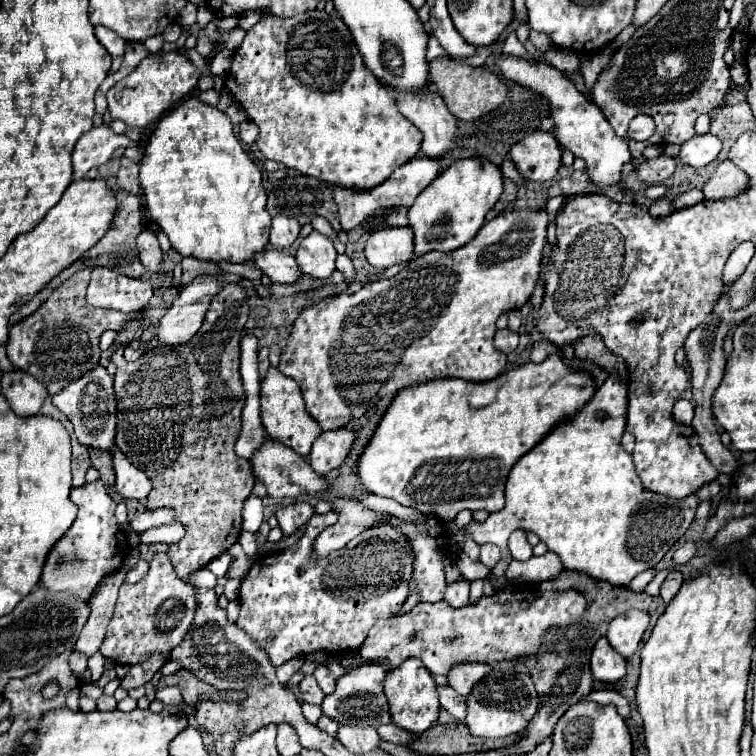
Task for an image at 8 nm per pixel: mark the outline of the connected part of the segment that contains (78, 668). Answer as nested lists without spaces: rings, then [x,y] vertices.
[[[73,652],[69,658],[69,666],[77,676],[81,676],[81,672],[87,670],[87,656],[81,652]]]

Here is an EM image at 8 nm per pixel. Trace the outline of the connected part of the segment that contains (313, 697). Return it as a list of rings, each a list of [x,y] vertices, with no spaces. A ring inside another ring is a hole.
[[[307,674],[299,682],[297,690],[299,690],[299,696],[303,698],[303,702],[307,702],[307,704],[321,704],[323,698],[325,698],[325,694],[321,692],[321,688],[317,686],[317,682],[315,682],[315,678],[311,674]]]

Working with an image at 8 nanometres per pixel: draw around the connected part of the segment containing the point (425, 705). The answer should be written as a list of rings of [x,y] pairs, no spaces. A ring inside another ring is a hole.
[[[405,660],[401,668],[395,668],[385,678],[385,696],[389,700],[389,712],[393,724],[397,724],[403,730],[421,734],[425,732],[437,718],[439,718],[439,696],[437,696],[437,684],[431,676],[431,672],[421,664],[421,660]]]

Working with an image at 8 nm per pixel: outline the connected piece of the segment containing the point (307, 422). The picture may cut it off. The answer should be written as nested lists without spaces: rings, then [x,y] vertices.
[[[271,366],[267,370],[267,376],[261,380],[261,420],[269,438],[279,440],[281,444],[293,448],[301,456],[307,456],[311,452],[311,444],[321,434],[319,424],[305,410],[305,402],[297,382],[281,374],[275,366]]]

